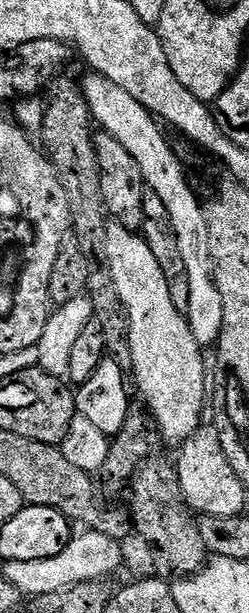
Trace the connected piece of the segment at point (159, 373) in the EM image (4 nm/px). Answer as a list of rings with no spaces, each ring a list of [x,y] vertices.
[[[109,223],[107,229],[107,261],[110,263],[111,279],[129,320],[129,341],[131,351],[131,381],[140,398],[148,405],[157,424],[160,440],[172,447],[180,447],[191,434],[202,428],[201,416],[207,413],[207,377],[205,381],[205,357],[203,346],[191,335],[189,318],[182,306],[171,303],[171,287],[167,287],[167,275],[159,267],[159,259],[151,252],[140,232],[116,223]]]

